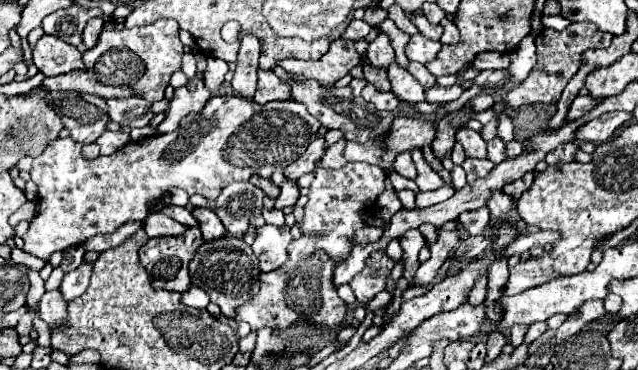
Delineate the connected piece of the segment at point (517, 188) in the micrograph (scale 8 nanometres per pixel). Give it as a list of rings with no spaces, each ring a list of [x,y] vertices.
[[[526,173],[524,177],[520,177],[520,179],[512,181],[512,183],[508,183],[502,191],[504,191],[506,195],[510,195],[512,199],[518,199],[518,197],[532,185],[532,181],[534,181],[534,173]]]

